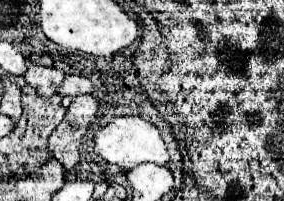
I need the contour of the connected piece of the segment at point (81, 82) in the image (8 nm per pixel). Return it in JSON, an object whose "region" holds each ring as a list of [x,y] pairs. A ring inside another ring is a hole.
{"region":[[[67,76],[63,84],[59,86],[59,96],[79,96],[79,94],[89,94],[93,90],[93,84],[85,76]]]}

